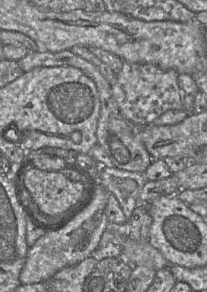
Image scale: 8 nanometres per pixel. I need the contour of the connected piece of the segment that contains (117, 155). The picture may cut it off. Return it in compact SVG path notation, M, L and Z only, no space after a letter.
M64 50L60 52L29 51L25 57L17 62L23 72L27 72L36 67L72 66L80 69L95 83L100 99L100 116L96 129L98 144L110 157L114 163L114 167L130 172L145 172L147 167L152 162L152 158L141 139L142 126L138 126L122 116L112 96L111 85L96 66L82 57L72 53L71 50Z

